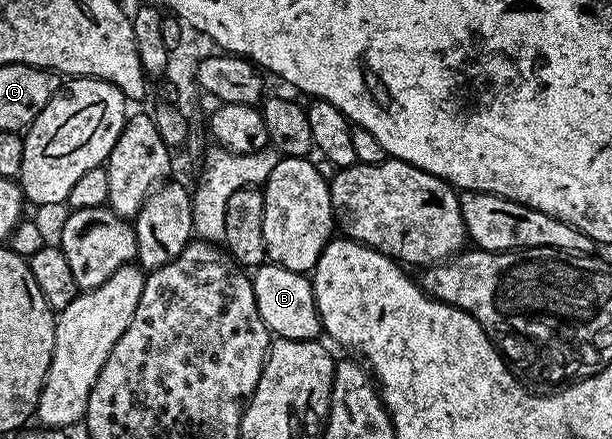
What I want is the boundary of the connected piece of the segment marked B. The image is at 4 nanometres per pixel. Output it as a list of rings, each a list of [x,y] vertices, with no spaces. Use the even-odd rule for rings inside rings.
[[[266,262],[252,273],[251,279],[259,318],[263,318],[274,337],[283,340],[317,340],[322,335],[313,282],[306,273],[292,272],[278,264]]]

